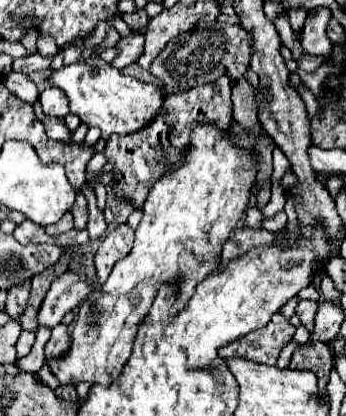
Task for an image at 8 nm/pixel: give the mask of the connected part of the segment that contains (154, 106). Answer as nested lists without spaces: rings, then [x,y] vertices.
[[[91,60],[75,62],[61,67],[59,71],[51,71],[47,79],[53,87],[59,87],[67,93],[71,111],[85,123],[87,127],[99,127],[103,139],[119,133],[127,135],[145,127],[159,111],[163,103],[163,95],[159,87],[137,81],[135,77],[125,77],[119,69],[109,65],[91,65]]]

